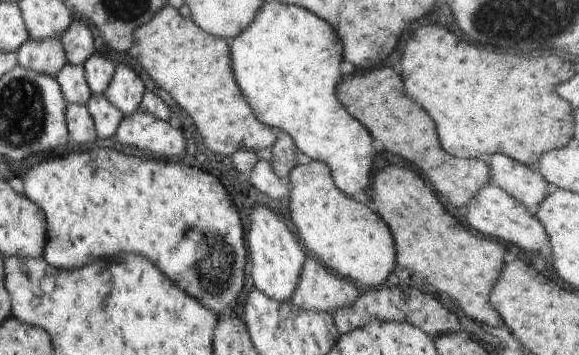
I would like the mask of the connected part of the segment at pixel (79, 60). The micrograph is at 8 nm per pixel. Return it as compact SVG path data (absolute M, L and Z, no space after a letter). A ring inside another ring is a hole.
M79 18L71 24L69 31L65 31L59 38L65 46L66 58L73 65L85 65L90 55L96 53L93 32Z

